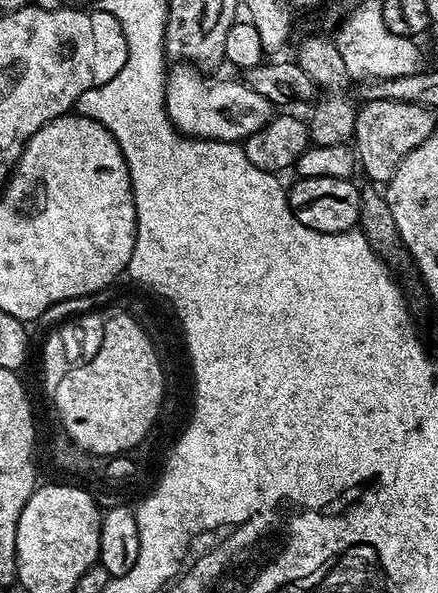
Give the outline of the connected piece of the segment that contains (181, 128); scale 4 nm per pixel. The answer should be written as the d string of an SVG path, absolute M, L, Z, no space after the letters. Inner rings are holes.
M182 62L176 63L174 67L175 69L167 72L167 113L173 126L183 135L193 136L196 140L242 142L271 121L273 105L265 98L261 98L261 94L257 94L257 90L250 88L246 82L239 81L238 84L235 80L215 80L210 84L198 67Z

